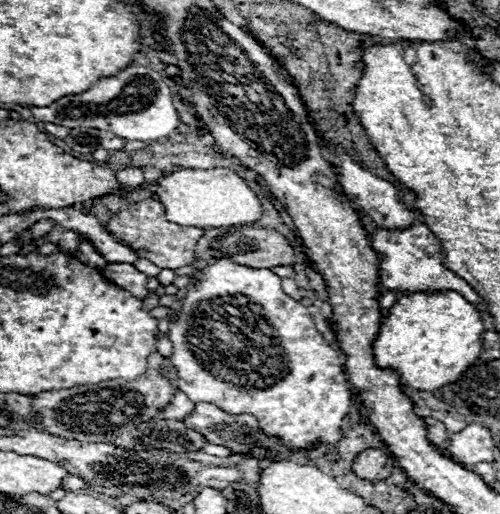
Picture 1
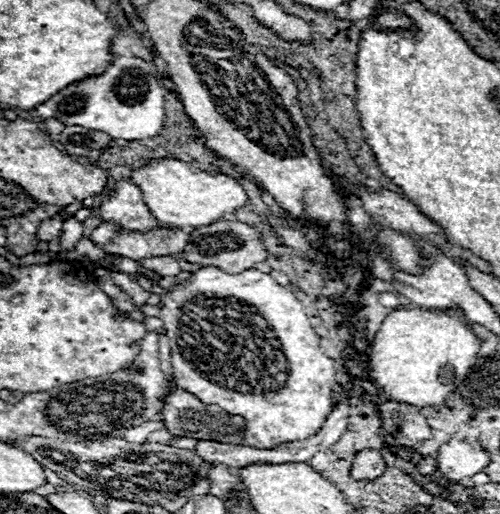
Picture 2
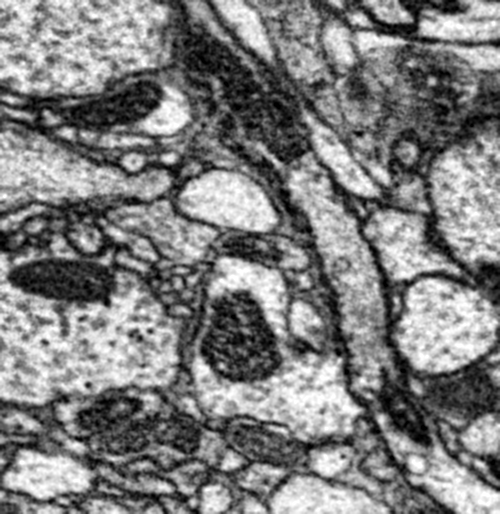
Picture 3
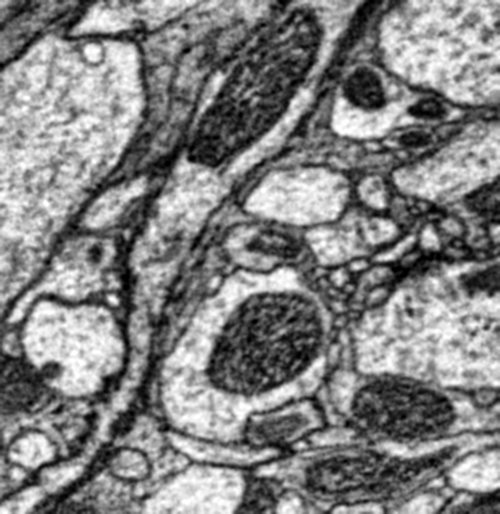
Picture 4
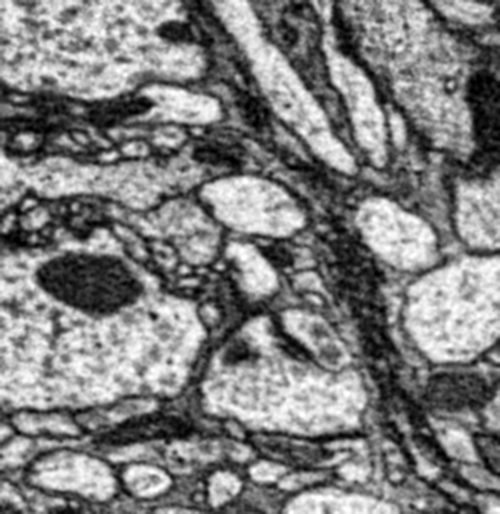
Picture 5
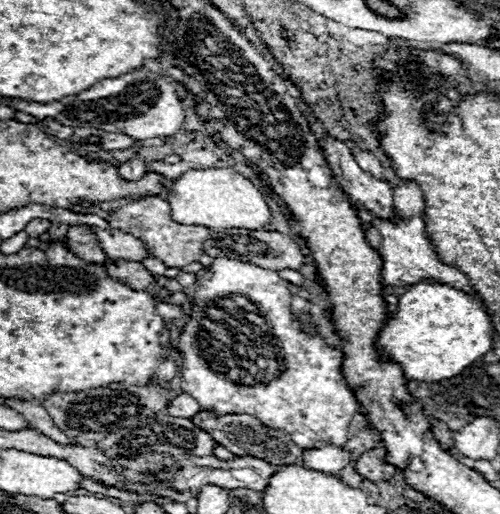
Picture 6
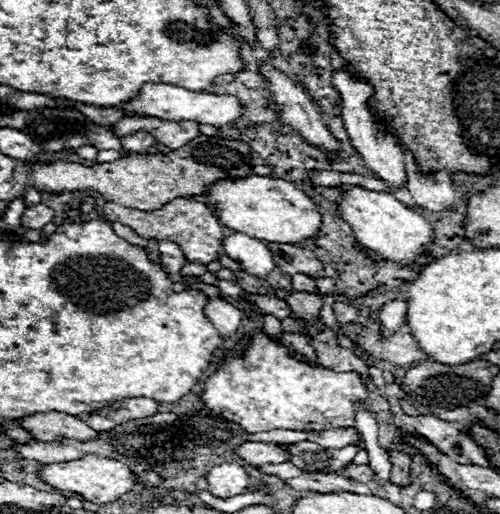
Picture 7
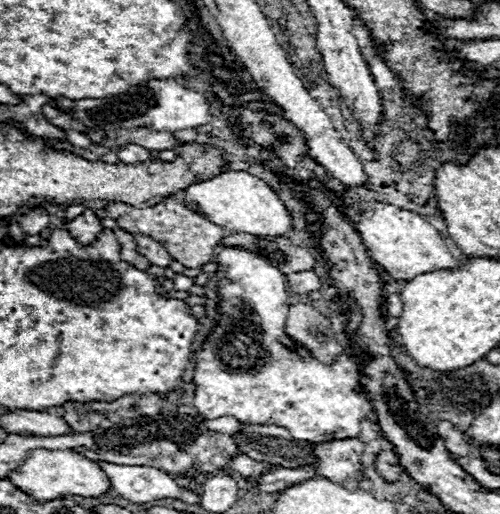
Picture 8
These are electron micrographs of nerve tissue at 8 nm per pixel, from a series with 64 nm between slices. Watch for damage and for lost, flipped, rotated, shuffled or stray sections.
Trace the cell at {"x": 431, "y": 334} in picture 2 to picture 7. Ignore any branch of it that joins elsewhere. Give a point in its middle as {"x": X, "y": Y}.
{"x": 464, "y": 303}

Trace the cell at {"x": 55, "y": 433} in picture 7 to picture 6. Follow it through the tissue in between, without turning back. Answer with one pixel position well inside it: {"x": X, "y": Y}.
{"x": 3, "y": 417}

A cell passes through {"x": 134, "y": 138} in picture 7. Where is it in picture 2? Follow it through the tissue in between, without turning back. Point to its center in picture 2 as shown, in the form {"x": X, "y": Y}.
{"x": 123, "y": 203}

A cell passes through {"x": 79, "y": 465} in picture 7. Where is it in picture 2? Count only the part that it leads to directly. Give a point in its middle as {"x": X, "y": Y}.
{"x": 4, "y": 469}

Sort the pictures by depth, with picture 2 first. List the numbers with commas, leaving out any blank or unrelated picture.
2, 4, 1, 6, 3, 8, 5, 7

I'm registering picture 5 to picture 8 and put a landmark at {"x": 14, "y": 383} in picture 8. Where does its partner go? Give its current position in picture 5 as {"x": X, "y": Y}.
{"x": 14, "y": 383}

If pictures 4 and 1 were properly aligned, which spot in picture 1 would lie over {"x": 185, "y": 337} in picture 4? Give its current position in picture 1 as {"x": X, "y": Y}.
{"x": 314, "y": 337}

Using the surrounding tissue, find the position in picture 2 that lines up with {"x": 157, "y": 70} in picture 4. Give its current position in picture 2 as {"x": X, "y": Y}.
{"x": 342, "y": 70}

